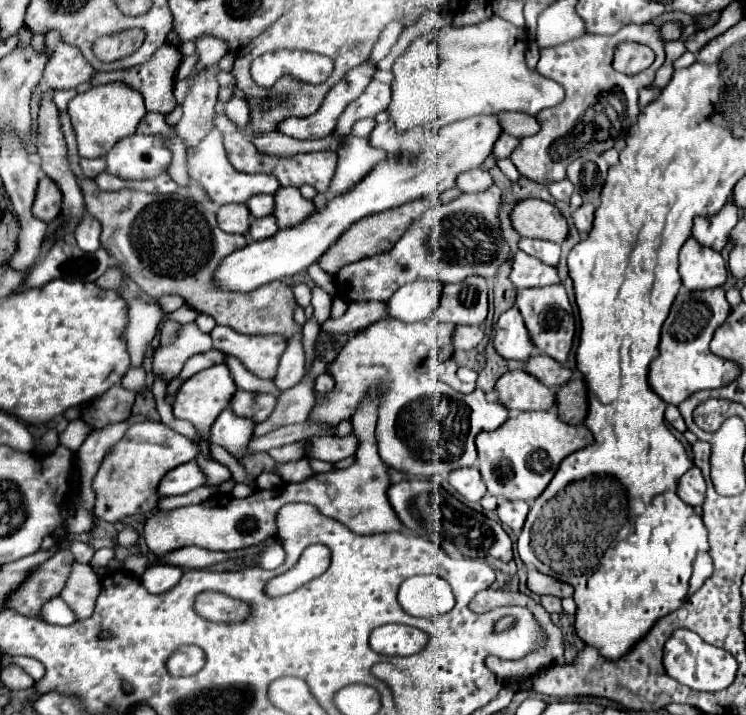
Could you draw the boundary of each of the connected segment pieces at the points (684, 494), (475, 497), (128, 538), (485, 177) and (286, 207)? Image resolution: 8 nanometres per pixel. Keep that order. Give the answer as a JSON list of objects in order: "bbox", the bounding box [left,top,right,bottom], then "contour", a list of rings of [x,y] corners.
[{"bbox":[678,466,706,506],"contour":[[[694,466],[690,468],[690,472],[686,472],[684,476],[680,476],[678,480],[678,496],[690,504],[690,506],[700,506],[704,500],[704,492],[706,492],[706,482],[702,478],[702,472]]]},{"bbox":[448,468,486,502],"contour":[[[460,468],[450,474],[448,482],[464,502],[480,502],[480,498],[486,494],[486,486],[480,478],[478,468]]]},{"bbox":[118,526,138,546],"contour":[[[126,526],[126,528],[118,534],[118,544],[122,544],[122,546],[136,544],[136,540],[138,540],[138,532],[136,532],[132,526]]]},{"bbox":[456,168,494,192],"contour":[[[482,168],[462,172],[462,176],[458,176],[458,180],[456,180],[456,188],[460,192],[482,192],[490,184],[494,184],[492,176],[488,174],[488,170],[482,170]]]},{"bbox":[274,188,314,228],"contour":[[[280,188],[274,194],[274,218],[280,228],[290,228],[310,216],[314,210],[312,200],[306,200],[298,188]]]}]

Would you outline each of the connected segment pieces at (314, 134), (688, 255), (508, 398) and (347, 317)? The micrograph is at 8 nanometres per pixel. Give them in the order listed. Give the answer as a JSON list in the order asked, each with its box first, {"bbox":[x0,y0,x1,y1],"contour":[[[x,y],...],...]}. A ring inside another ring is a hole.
[{"bbox":[278,62,376,140],"contour":[[[364,62],[364,64],[356,66],[356,68],[352,68],[350,72],[346,72],[346,76],[336,86],[330,88],[330,92],[326,94],[326,98],[324,98],[324,102],[322,102],[322,106],[320,106],[320,110],[316,114],[312,114],[308,118],[286,118],[286,120],[282,120],[278,124],[278,130],[282,130],[282,134],[298,138],[298,140],[318,140],[318,138],[324,138],[324,136],[332,134],[336,124],[338,124],[340,114],[344,112],[344,108],[364,92],[364,88],[370,84],[374,72],[376,72],[376,66],[370,64],[370,62]]]},{"bbox":[680,238,728,292],"contour":[[[688,238],[680,250],[680,276],[686,290],[696,292],[724,286],[728,270],[718,252],[700,246],[694,238]]]},{"bbox":[494,370,554,412],"contour":[[[524,370],[502,374],[494,390],[498,392],[498,402],[502,402],[510,412],[554,408],[554,392]]]},{"bbox":[322,300,386,338],"contour":[[[370,300],[370,302],[352,302],[342,318],[326,320],[322,324],[322,334],[326,338],[332,338],[332,336],[338,336],[338,334],[358,332],[358,330],[370,326],[372,322],[376,322],[384,316],[386,316],[386,304],[384,302],[374,302],[374,300]]]}]

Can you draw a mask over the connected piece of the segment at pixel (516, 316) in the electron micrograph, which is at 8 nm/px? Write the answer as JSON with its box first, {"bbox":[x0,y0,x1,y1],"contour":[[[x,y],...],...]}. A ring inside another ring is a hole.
{"bbox":[492,308,534,360],"contour":[[[516,308],[506,310],[500,316],[500,320],[494,324],[492,344],[500,356],[514,358],[514,360],[526,360],[528,356],[534,354],[534,344],[530,342],[522,316]]]}

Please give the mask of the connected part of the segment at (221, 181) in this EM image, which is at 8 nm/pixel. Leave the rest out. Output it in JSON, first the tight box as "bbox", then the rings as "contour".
{"bbox":[186,131,278,205],"contour":[[[217,131],[214,134],[208,134],[200,144],[196,144],[188,152],[188,160],[186,160],[188,174],[204,186],[204,190],[212,202],[219,205],[228,204],[228,202],[246,202],[254,194],[274,194],[278,190],[278,180],[274,180],[274,176],[270,176],[270,174],[264,174],[264,172],[246,174],[246,172],[238,172],[236,168],[232,168],[220,137],[221,134]]]}

